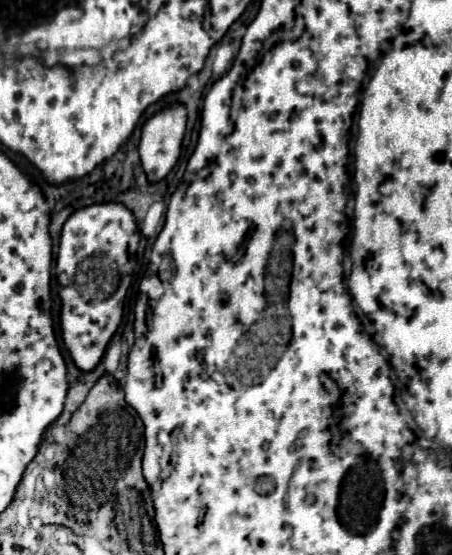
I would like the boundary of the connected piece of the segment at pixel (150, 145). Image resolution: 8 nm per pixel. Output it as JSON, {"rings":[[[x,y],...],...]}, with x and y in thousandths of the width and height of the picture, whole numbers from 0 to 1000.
{"rings":[[[392,184],[383,191],[369,191],[338,205],[312,231],[312,256],[308,256],[308,277],[312,277],[312,295],[316,306],[330,321],[330,328],[352,328],[361,324],[374,306],[387,299],[400,277],[400,256],[409,245],[409,223],[414,223],[414,191]]]}

